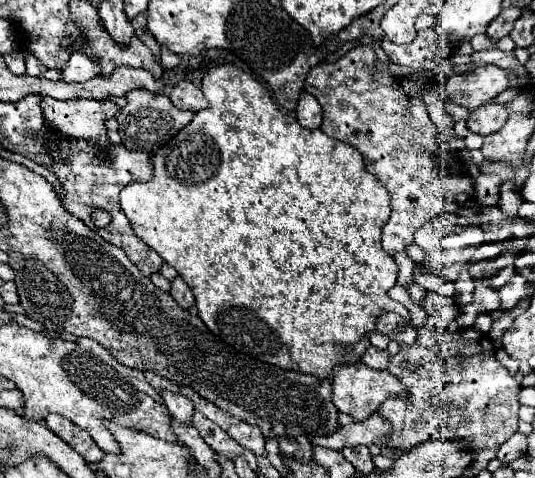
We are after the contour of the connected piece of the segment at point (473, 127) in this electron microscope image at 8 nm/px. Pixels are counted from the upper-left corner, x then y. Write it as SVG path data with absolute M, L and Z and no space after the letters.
M489 101L477 107L477 111L473 111L473 117L467 121L467 129L477 135L491 135L505 125L507 117L509 111L505 105Z

